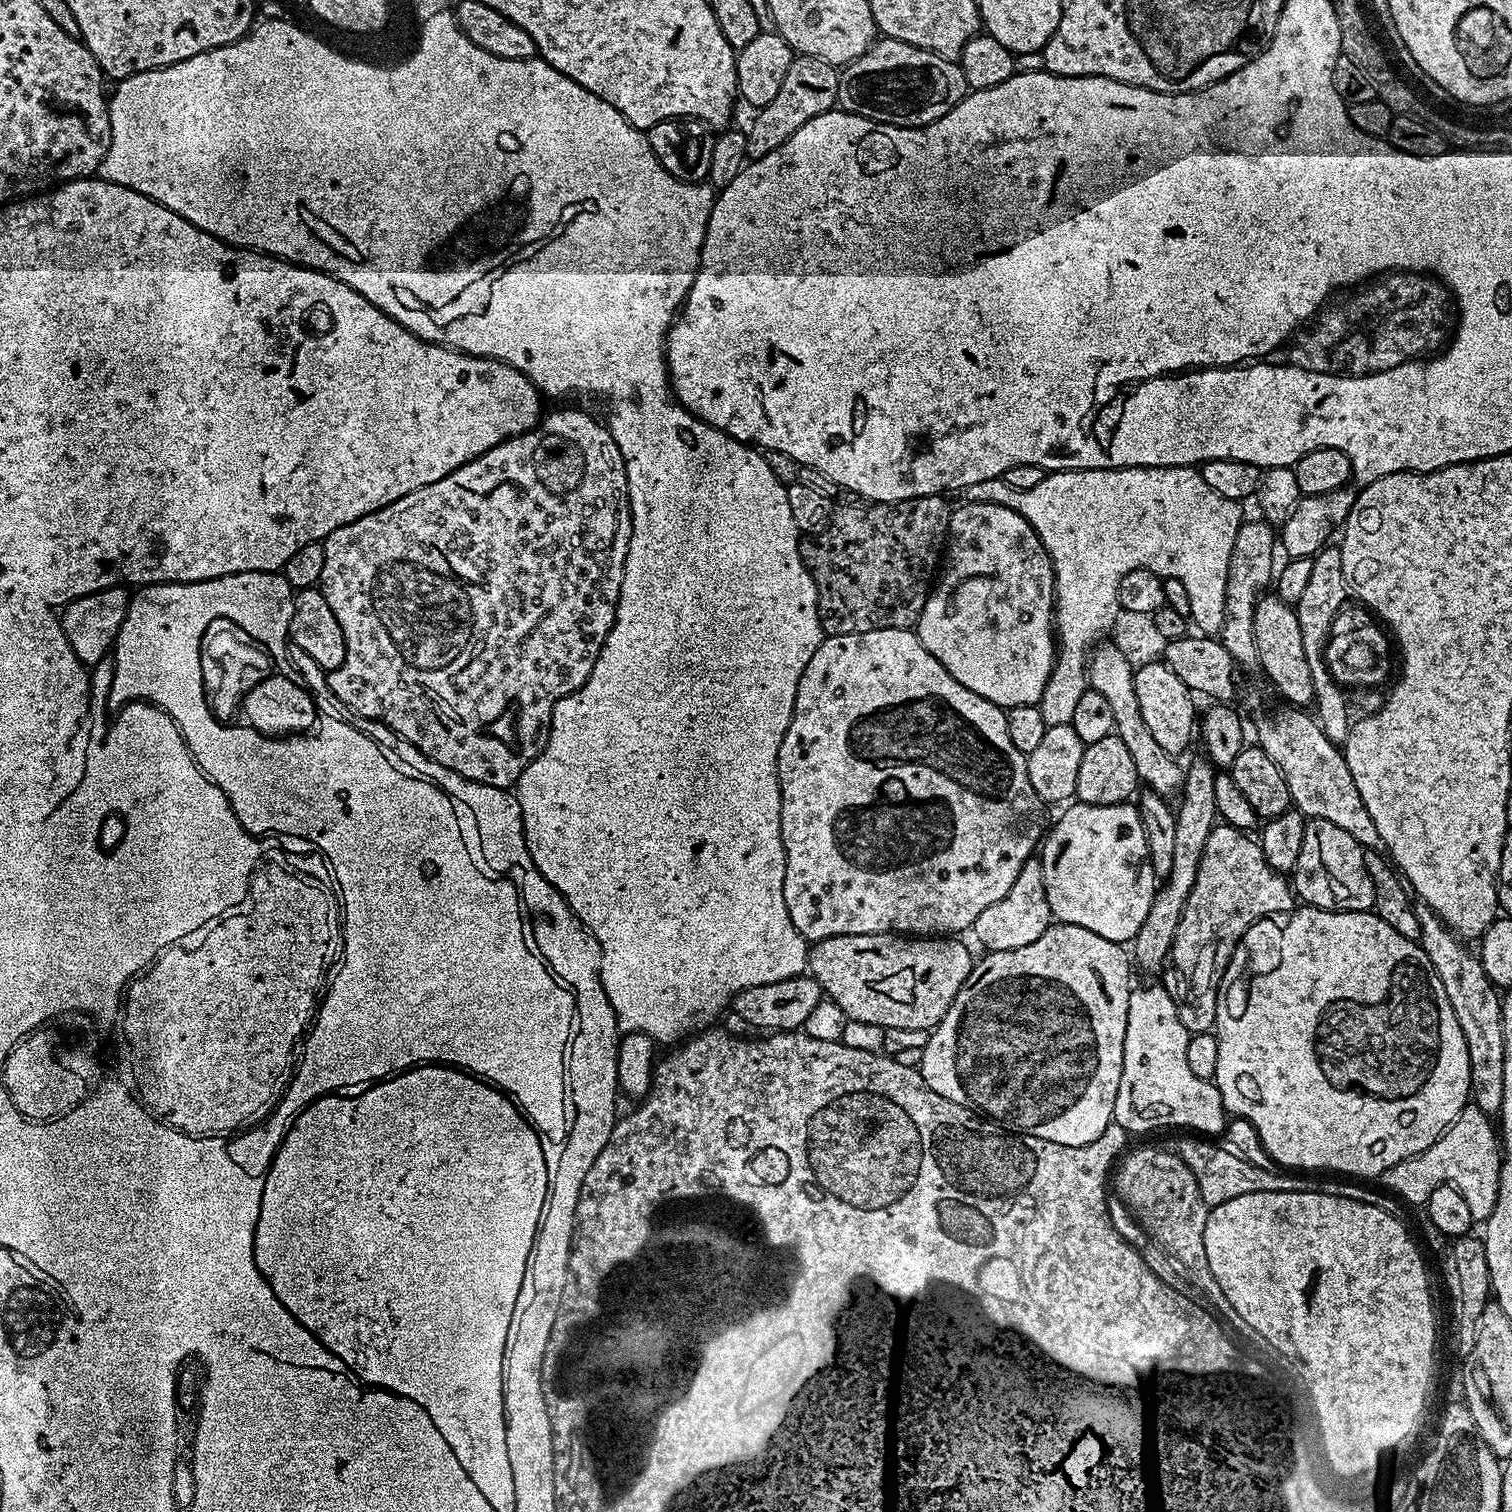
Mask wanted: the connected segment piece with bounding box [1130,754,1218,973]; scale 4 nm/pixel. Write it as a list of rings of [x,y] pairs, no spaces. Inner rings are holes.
[[[1199,755],[1186,764],[1184,787],[1179,797],[1180,808],[1178,804],[1175,809],[1178,834],[1174,849],[1174,867],[1157,887],[1154,902],[1150,902],[1150,914],[1146,914],[1146,922],[1142,922],[1142,930],[1138,930],[1136,939],[1130,944],[1130,952],[1139,971],[1141,968],[1144,972],[1159,973],[1163,969],[1170,946],[1174,942],[1174,934],[1178,934],[1178,922],[1182,922],[1182,910],[1186,906],[1186,898],[1190,898],[1194,878],[1198,878],[1198,862],[1202,862],[1202,850],[1206,847],[1206,838],[1210,838],[1210,830],[1218,823],[1214,806],[1214,778],[1218,769],[1208,755]]]

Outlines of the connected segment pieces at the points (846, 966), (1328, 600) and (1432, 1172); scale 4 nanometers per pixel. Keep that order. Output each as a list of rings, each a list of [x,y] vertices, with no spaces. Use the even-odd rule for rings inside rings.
[[[879,932],[878,934],[854,934],[853,936],[835,936],[825,940],[817,940],[808,950],[808,967],[812,979],[820,984],[820,991],[831,1003],[836,1004],[846,1014],[849,1020],[854,1022],[870,1022],[870,1026],[882,1026],[886,1030],[897,1028],[898,1030],[931,1030],[939,1024],[946,1010],[954,1002],[961,986],[968,981],[968,976],[972,972],[974,955],[963,944],[960,938],[913,938],[908,934],[897,934],[894,932]]]
[[[1325,546],[1316,553],[1312,560],[1310,579],[1306,582],[1306,591],[1302,593],[1302,598],[1298,598],[1295,604],[1298,627],[1302,630],[1302,646],[1306,649],[1306,662],[1310,665],[1310,678],[1314,680],[1314,719],[1319,724],[1320,729],[1330,738],[1330,742],[1343,745],[1348,736],[1348,731],[1352,729],[1353,717],[1348,717],[1348,704],[1344,701],[1345,689],[1337,684],[1331,676],[1325,660],[1328,641],[1333,635],[1332,623],[1336,620],[1336,615],[1340,612],[1340,607],[1344,604],[1344,599],[1349,599],[1350,589],[1344,571],[1342,570],[1342,554],[1339,547]]]
[[[1469,1102],[1446,1131],[1422,1154],[1398,1162],[1385,1170],[1382,1183],[1408,1204],[1427,1205],[1430,1194],[1443,1184],[1451,1184],[1466,1198],[1473,1221],[1483,1222],[1494,1214],[1494,1202],[1498,1202],[1500,1161],[1502,1144],[1498,1132],[1492,1129],[1489,1113]]]

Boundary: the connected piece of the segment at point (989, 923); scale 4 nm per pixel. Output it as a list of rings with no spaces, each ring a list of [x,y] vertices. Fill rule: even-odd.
[[[1033,858],[1022,866],[1006,898],[994,902],[994,906],[986,906],[986,910],[978,914],[970,932],[976,935],[977,942],[988,952],[1018,950],[1018,946],[1030,946],[1030,942],[1042,938],[1044,931],[1051,928],[1053,923],[1054,917],[1044,885],[1044,862],[1043,859]]]

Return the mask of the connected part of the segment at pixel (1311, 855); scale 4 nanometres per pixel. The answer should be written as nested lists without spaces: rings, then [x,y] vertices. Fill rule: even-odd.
[[[1309,819],[1302,837],[1301,853],[1294,869],[1294,892],[1300,896],[1305,905],[1313,908],[1325,908],[1331,912],[1371,912],[1376,899],[1374,898],[1374,882],[1366,870],[1365,847],[1355,838],[1333,823],[1322,820]]]

